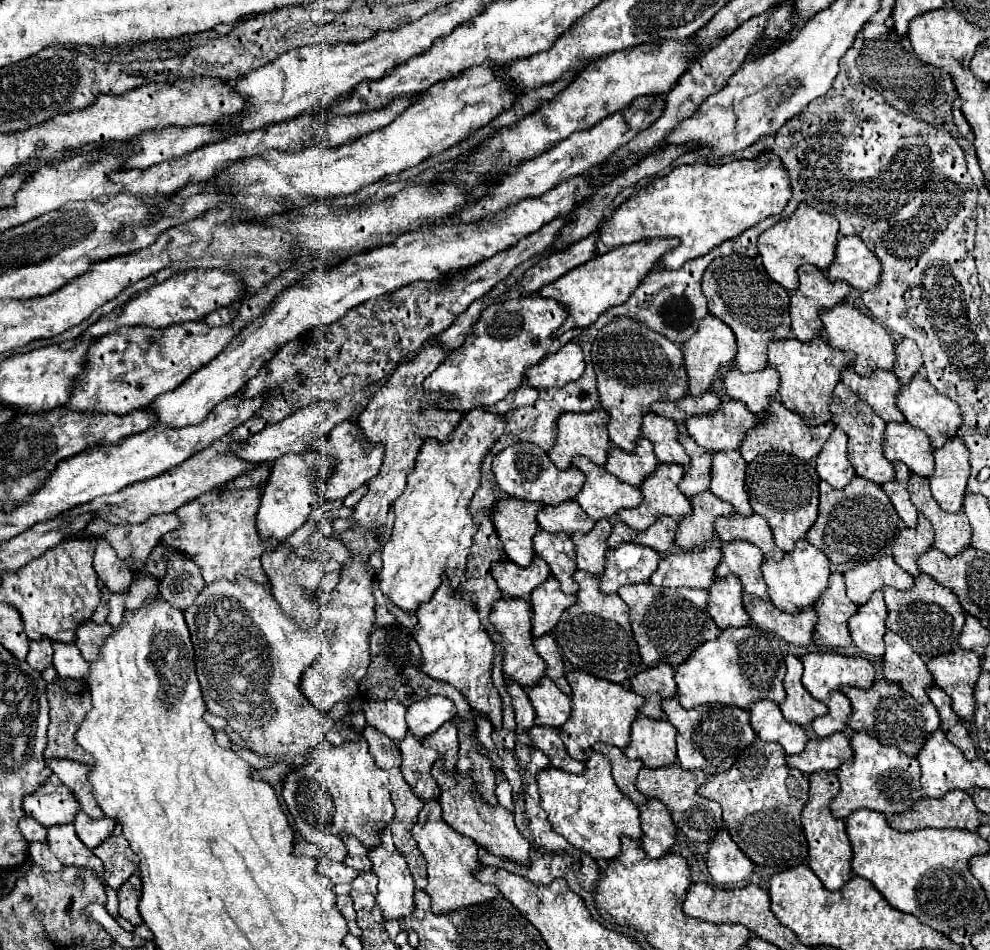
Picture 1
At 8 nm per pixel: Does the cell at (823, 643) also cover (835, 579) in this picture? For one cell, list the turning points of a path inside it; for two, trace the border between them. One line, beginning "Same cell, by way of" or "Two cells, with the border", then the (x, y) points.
Same cell, by way of (828, 625)

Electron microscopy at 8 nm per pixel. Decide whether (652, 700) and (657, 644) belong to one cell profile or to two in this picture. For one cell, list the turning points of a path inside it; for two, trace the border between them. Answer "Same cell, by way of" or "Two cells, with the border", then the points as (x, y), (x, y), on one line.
Two cells, with the border (645, 667), (653, 667), (656, 666), (656, 663), (664, 662), (665, 664), (668, 664), (671, 668), (674, 669)

